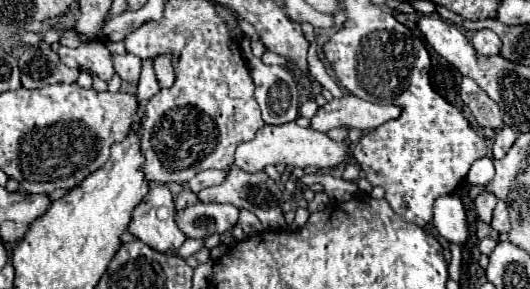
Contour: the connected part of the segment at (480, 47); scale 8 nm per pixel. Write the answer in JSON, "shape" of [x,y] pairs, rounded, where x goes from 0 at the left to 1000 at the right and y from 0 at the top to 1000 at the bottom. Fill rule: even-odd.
{"shape":[[[923,100],[900,107],[892,121],[889,149],[892,149],[892,163],[896,163],[896,176],[904,190],[938,190],[942,170],[945,170],[945,135],[930,107],[923,107]]]}

